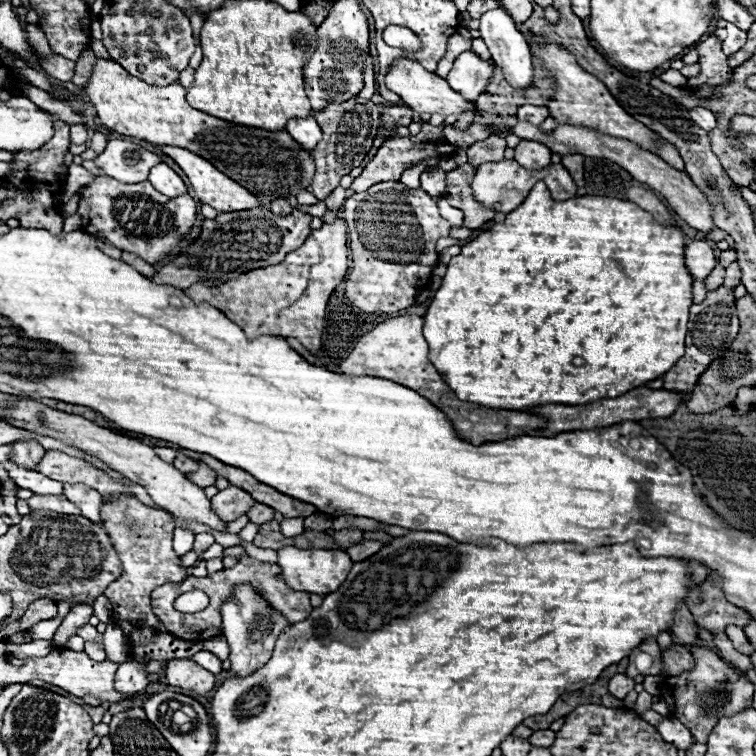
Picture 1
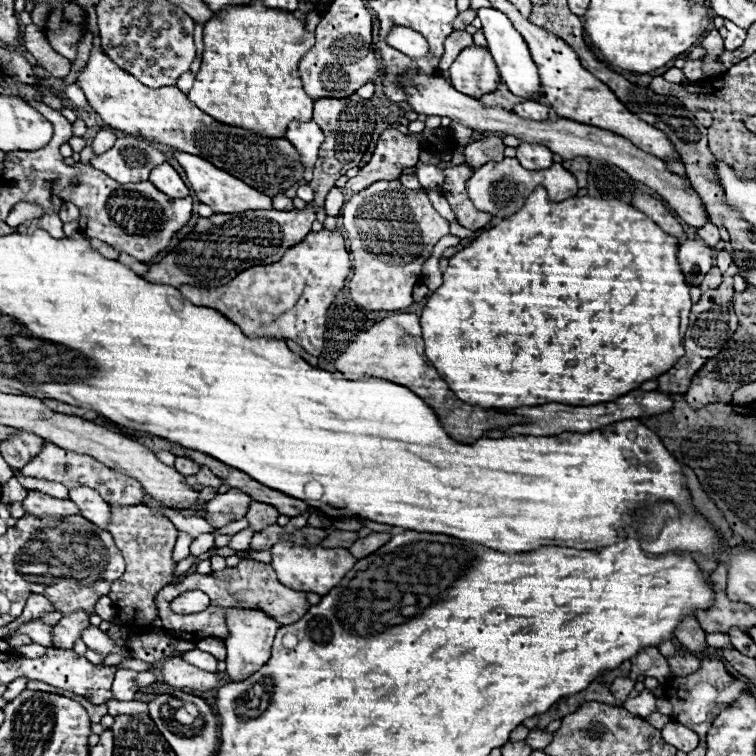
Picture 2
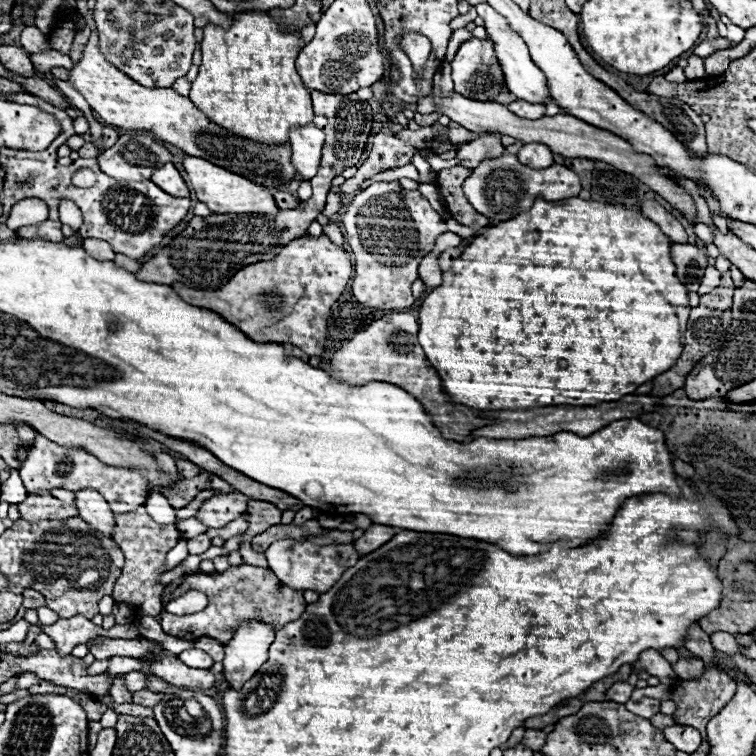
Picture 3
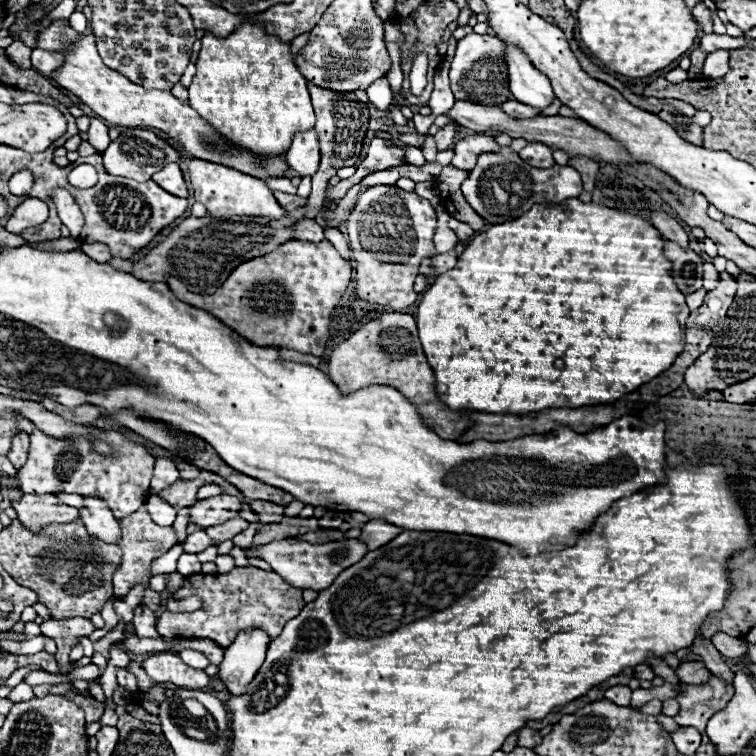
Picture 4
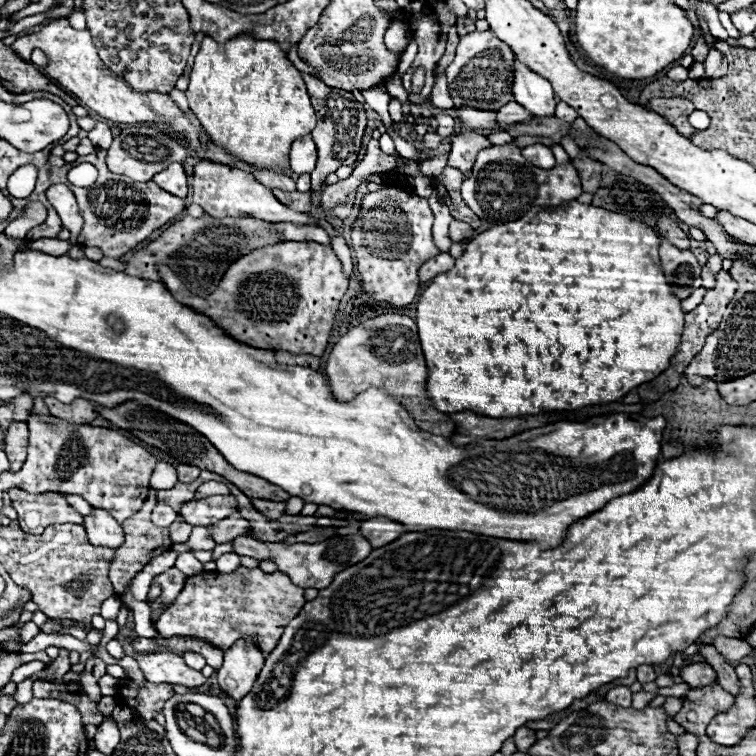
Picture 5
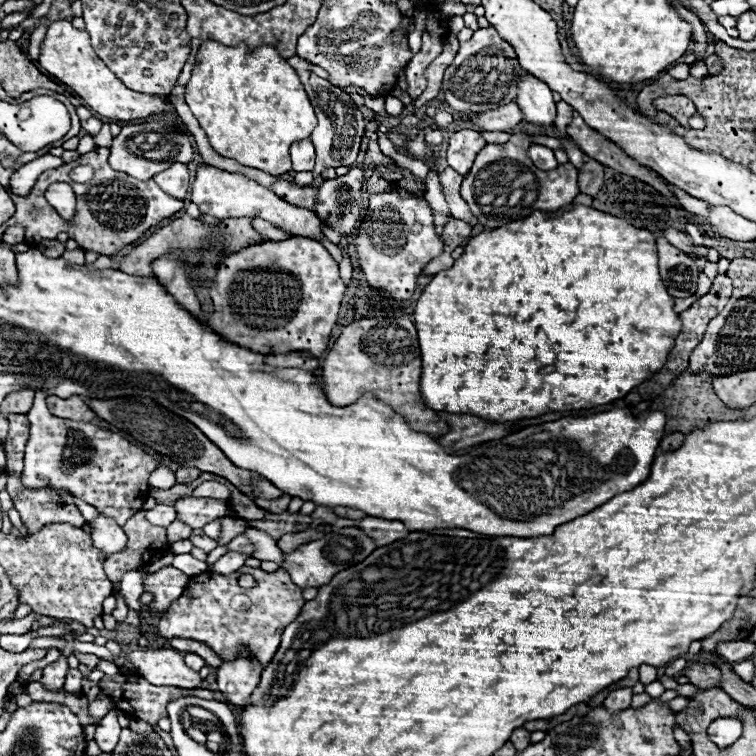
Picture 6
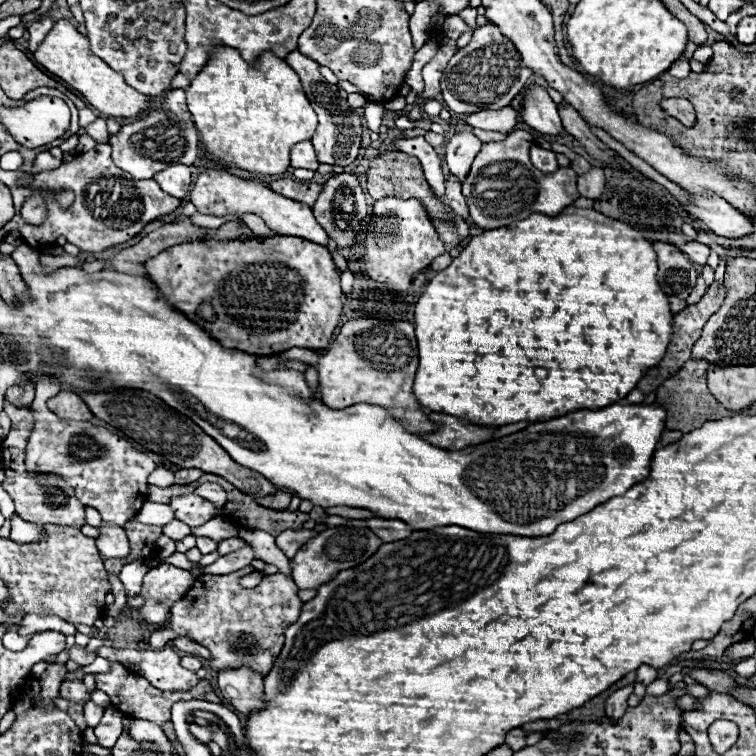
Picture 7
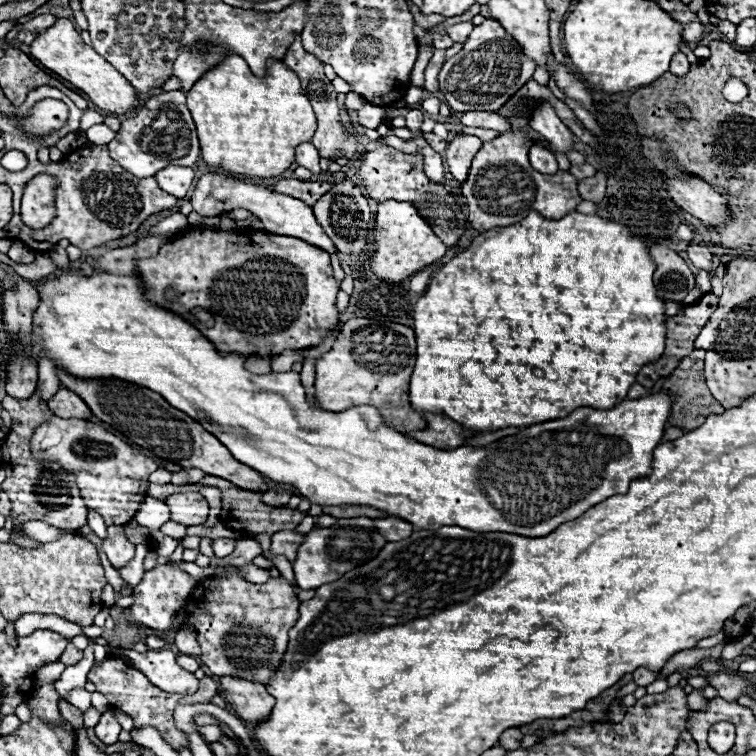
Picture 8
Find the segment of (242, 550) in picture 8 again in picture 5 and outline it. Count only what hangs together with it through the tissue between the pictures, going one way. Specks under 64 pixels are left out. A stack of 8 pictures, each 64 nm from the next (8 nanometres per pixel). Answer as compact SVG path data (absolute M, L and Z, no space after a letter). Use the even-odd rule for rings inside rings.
M230 552L230 554L226 554L226 556L220 556L218 560L216 560L216 570L218 572L222 572L222 574L230 574L230 572L234 572L238 566L240 566L240 556L238 554L234 554L234 552Z

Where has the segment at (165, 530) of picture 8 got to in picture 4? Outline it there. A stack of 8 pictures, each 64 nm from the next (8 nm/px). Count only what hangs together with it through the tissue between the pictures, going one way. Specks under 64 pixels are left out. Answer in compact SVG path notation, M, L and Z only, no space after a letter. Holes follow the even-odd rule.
M180 510L178 512L178 516L176 516L176 522L172 524L172 528L176 530L176 540L178 542L182 542L182 540L186 540L186 528L188 528L188 512L186 510Z

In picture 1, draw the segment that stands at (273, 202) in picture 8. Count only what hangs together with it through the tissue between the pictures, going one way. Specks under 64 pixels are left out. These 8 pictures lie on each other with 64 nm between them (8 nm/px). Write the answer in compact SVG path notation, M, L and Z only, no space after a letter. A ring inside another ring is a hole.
M160 146L160 150L170 156L174 162L178 162L178 166L186 172L198 200L202 204L208 204L212 208L216 208L218 212L238 212L238 210L250 210L250 208L260 208L262 202L258 200L258 196L254 196L250 190L242 188L238 182L230 180L226 174L222 174L218 168L214 168L208 160L204 160L198 154L192 154L184 148L176 148L176 146Z

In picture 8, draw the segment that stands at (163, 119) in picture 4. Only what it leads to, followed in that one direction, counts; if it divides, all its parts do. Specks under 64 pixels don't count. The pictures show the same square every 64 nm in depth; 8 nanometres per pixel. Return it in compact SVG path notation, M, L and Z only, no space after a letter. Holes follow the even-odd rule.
M58 18L50 28L40 32L34 38L34 42L30 44L30 54L36 60L40 60L48 70L56 72L58 76L62 76L64 80L74 84L76 88L84 90L88 94L90 102L94 102L106 114L126 114L138 106L136 92L128 84L128 80L112 64L106 64L106 60L102 56L98 56L98 52L94 52L94 48L84 44L82 36L78 34L78 30L74 28L74 24L68 18Z

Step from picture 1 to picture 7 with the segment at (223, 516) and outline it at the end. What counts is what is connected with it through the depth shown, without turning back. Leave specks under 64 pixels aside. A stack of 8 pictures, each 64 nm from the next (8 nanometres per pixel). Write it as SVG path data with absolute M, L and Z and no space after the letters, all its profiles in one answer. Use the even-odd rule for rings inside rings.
M186 494L186 496L174 496L170 500L170 506L174 510L174 518L188 524L190 528L202 526L210 518L216 516L216 508L212 502L196 496L196 494Z

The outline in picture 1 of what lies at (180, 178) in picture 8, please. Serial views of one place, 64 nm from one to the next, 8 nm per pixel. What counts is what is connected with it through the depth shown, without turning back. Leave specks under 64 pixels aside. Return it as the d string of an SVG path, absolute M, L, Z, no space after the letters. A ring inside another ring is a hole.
M156 164L152 170L150 170L150 178L152 186L162 192L164 196L170 196L170 198L176 198L180 194L186 194L188 188L186 184L182 182L182 178L168 166L168 164Z

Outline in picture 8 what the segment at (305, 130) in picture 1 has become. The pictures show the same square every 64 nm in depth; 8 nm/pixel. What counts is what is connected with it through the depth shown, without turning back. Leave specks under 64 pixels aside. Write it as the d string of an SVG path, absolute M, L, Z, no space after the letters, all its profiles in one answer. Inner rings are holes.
M304 142L304 144L300 144L296 148L296 164L308 168L312 174L320 174L322 172L320 164L318 164L318 158L320 158L318 150L310 142Z

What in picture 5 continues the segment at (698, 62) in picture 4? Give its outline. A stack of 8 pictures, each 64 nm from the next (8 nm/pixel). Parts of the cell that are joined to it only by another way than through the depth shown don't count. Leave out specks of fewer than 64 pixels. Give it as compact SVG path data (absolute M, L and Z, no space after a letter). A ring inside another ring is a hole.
M700 34L698 36L698 40L696 40L696 46L692 48L692 56L694 56L694 62L704 62L704 58L706 58L706 54L708 54L708 46L706 46L706 40L704 40L704 36Z

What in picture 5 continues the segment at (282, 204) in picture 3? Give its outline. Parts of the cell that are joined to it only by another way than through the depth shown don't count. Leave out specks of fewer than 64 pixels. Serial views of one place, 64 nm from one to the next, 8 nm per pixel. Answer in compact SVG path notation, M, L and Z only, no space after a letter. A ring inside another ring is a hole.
M274 188L272 192L282 204L286 204L294 210L310 212L310 208L312 208L312 192L296 192L296 190L294 192L284 192L284 190L278 190L278 188Z

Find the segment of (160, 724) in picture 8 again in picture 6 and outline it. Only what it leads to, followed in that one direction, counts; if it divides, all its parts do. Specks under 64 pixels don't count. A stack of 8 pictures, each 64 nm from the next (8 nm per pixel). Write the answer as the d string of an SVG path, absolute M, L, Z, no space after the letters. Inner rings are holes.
M122 670L116 676L104 676L98 686L108 692L118 710L124 710L132 718L140 718L150 724L166 718L166 706L170 704L170 700L192 694L192 690L152 686L140 676L126 674Z

